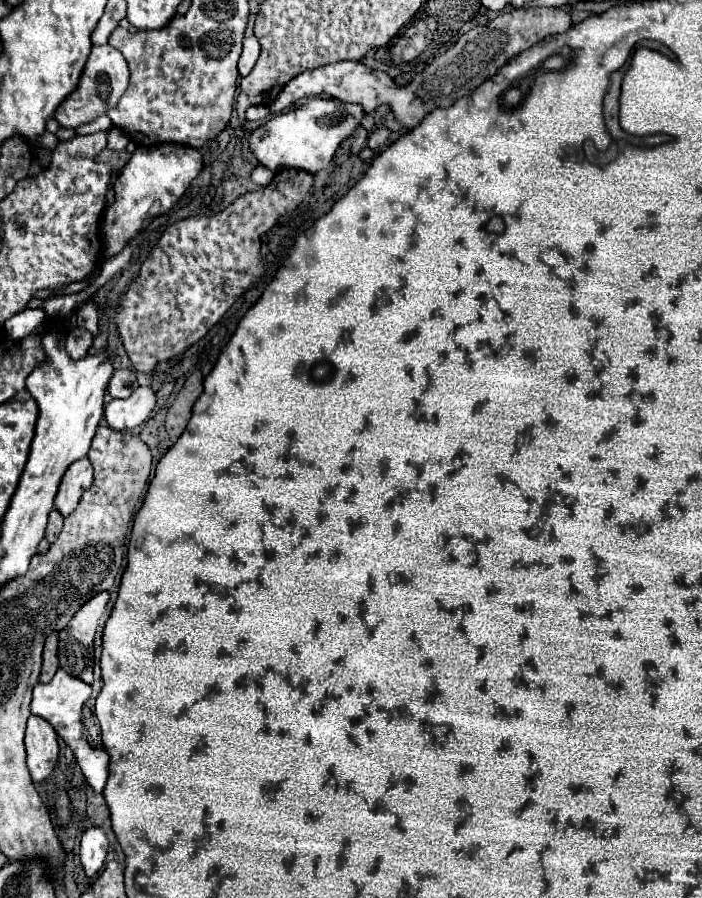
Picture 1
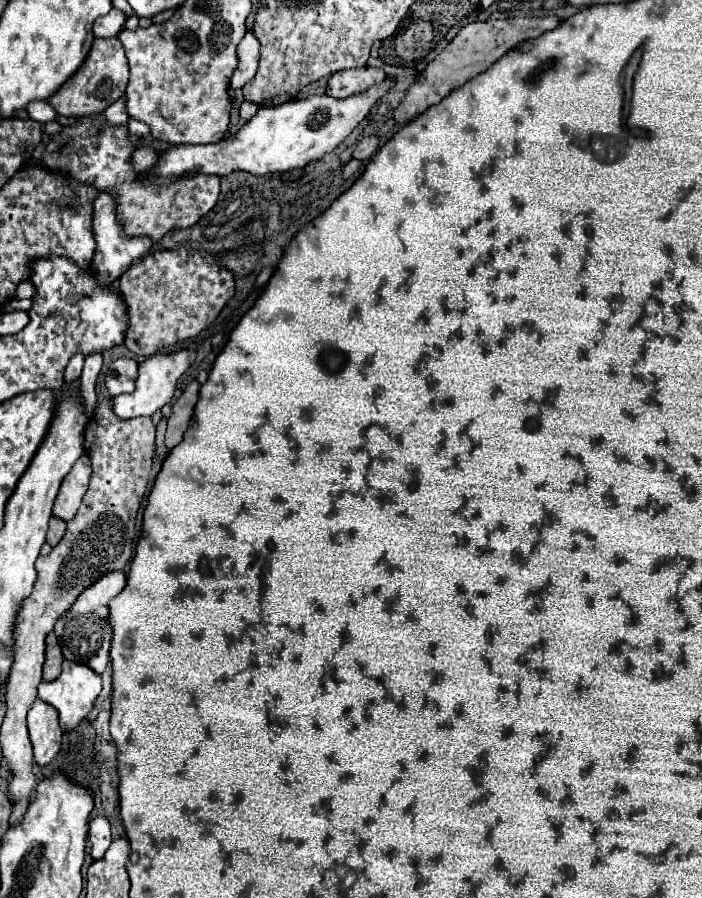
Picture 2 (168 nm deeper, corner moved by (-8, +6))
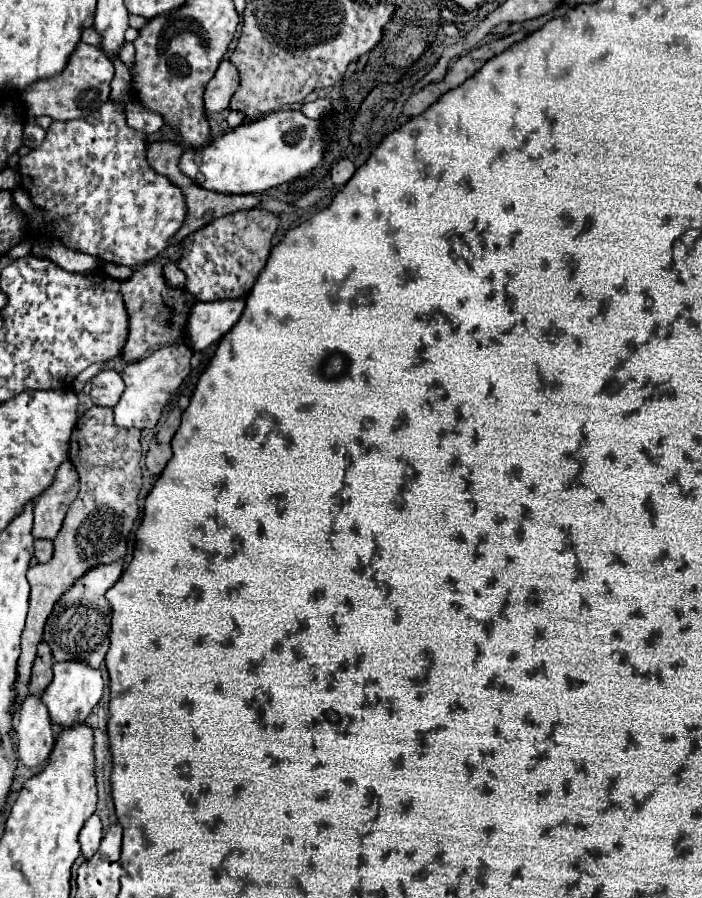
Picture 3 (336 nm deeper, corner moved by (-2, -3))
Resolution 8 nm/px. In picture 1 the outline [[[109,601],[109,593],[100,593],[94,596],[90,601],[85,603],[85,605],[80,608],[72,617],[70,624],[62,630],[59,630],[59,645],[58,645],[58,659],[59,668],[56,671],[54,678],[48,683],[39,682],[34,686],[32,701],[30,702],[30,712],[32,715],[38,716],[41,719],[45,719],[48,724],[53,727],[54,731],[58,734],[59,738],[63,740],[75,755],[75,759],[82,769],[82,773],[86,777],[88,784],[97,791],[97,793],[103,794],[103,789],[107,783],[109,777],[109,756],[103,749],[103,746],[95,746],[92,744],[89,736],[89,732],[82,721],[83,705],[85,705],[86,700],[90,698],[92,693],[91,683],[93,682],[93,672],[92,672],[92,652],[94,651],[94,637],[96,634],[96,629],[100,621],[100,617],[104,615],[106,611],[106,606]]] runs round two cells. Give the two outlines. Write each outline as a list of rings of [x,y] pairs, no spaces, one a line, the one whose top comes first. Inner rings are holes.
[[[100,593],[94,596],[90,601],[80,608],[72,617],[70,624],[62,630],[59,630],[59,645],[58,645],[58,659],[59,668],[66,671],[71,677],[77,677],[84,681],[84,683],[91,684],[93,682],[92,672],[92,652],[94,651],[94,637],[96,629],[100,621],[100,617],[104,615],[106,606],[109,601],[109,593]]]
[[[58,668],[51,681],[48,683],[39,682],[34,686],[29,709],[32,715],[45,719],[53,727],[59,738],[72,749],[88,784],[97,793],[103,794],[103,789],[109,777],[109,756],[103,746],[92,744],[89,732],[82,721],[83,705],[92,693],[90,686],[90,684],[84,683],[77,677],[71,677],[66,671]]]

